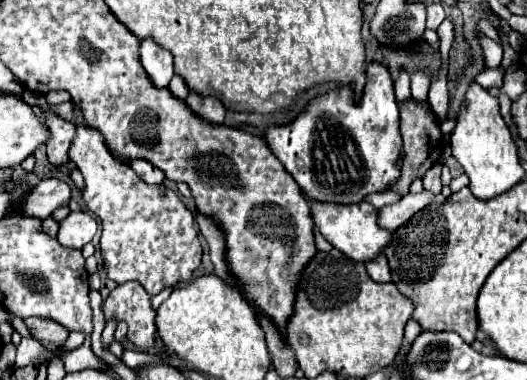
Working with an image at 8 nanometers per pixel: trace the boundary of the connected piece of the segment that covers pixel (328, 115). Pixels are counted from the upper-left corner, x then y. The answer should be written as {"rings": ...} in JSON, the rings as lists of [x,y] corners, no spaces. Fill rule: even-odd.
{"rings":[[[372,61],[366,67],[366,85],[358,101],[352,83],[326,91],[310,101],[294,121],[268,127],[264,137],[272,153],[310,199],[360,203],[368,193],[384,191],[400,175],[402,139],[398,123],[392,75],[388,67]]]}

